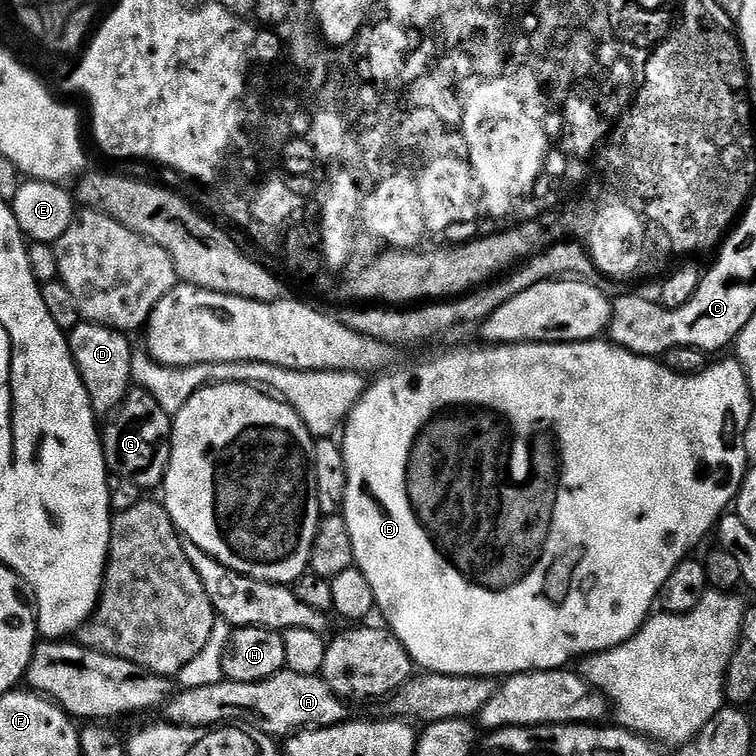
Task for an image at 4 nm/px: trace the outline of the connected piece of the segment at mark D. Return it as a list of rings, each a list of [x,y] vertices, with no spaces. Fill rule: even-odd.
[[[82,322],[74,326],[72,331],[67,333],[70,354],[76,363],[78,374],[82,378],[82,386],[86,386],[86,394],[90,398],[90,406],[96,411],[97,417],[108,418],[116,411],[116,407],[124,401],[124,396],[128,389],[133,387],[132,379],[132,354],[134,345],[131,344],[129,337],[125,333],[107,328],[101,324],[89,324]]]

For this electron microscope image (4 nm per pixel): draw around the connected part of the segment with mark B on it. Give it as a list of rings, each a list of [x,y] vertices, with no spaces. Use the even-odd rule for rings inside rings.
[[[597,338],[597,339],[594,339],[594,340],[586,340],[586,341],[584,341],[584,343],[582,343],[582,344],[497,344],[497,345],[495,345],[495,346],[479,346],[479,347],[480,347],[480,348],[456,348],[456,349],[454,349],[454,350],[453,350],[453,352],[444,352],[444,353],[442,353],[442,354],[441,354],[441,356],[432,356],[432,357],[430,357],[430,358],[429,358],[429,360],[420,360],[420,361],[418,361],[418,362],[417,362],[417,364],[408,364],[408,365],[406,365],[406,366],[405,366],[405,368],[400,368],[400,369],[398,369],[398,368],[399,368],[399,367],[397,367],[397,368],[396,368],[396,369],[395,369],[395,370],[388,370],[388,371],[385,371],[385,372],[384,372],[384,373],[383,373],[383,374],[380,374],[380,375],[377,375],[377,376],[376,376],[376,377],[375,377],[375,379],[373,379],[373,380],[376,380],[376,381],[374,381],[374,382],[373,382],[373,384],[372,384],[372,381],[371,381],[371,383],[369,383],[369,384],[368,384],[368,385],[367,385],[367,387],[365,387],[365,389],[364,389],[364,393],[363,393],[363,394],[362,394],[362,398],[361,398],[361,399],[360,399],[360,401],[359,401],[359,402],[357,402],[357,404],[356,404],[356,408],[355,408],[355,410],[354,410],[354,411],[352,411],[352,413],[350,413],[350,415],[349,415],[349,416],[348,416],[348,419],[347,419],[347,421],[346,421],[346,427],[345,427],[345,428],[344,428],[344,429],[343,429],[343,432],[342,432],[342,437],[343,437],[343,436],[344,436],[344,440],[343,440],[343,439],[342,439],[342,447],[343,447],[343,449],[344,449],[344,457],[345,457],[345,458],[346,458],[346,474],[347,474],[347,475],[348,475],[348,485],[347,485],[347,486],[346,486],[346,494],[345,494],[345,495],[344,495],[344,506],[343,506],[343,509],[342,509],[342,515],[343,515],[343,518],[344,518],[344,521],[345,521],[345,522],[346,522],[346,526],[347,526],[347,527],[348,527],[348,529],[349,529],[349,530],[350,530],[350,538],[351,538],[351,539],[352,539],[352,545],[353,545],[353,546],[354,546],[354,554],[355,554],[355,555],[356,555],[356,562],[355,562],[355,567],[358,567],[358,568],[360,568],[360,569],[361,569],[361,570],[362,570],[362,574],[366,574],[366,582],[370,582],[370,590],[374,590],[374,598],[375,598],[375,599],[376,599],[376,607],[377,607],[377,609],[378,609],[378,612],[379,612],[379,615],[381,615],[381,614],[382,614],[382,615],[384,615],[384,616],[385,616],[385,618],[386,618],[386,619],[388,619],[388,621],[386,621],[386,624],[387,624],[387,627],[388,627],[388,628],[389,628],[389,629],[390,629],[390,630],[391,630],[391,632],[393,632],[393,633],[394,633],[394,634],[395,634],[395,636],[396,636],[396,637],[398,637],[398,639],[399,639],[399,640],[400,640],[400,641],[401,641],[401,642],[402,642],[402,646],[403,646],[403,647],[404,647],[404,648],[405,648],[405,650],[407,650],[407,651],[408,651],[408,653],[409,653],[409,654],[410,654],[410,658],[411,658],[411,659],[412,659],[412,663],[413,663],[413,665],[416,665],[416,666],[419,666],[419,667],[420,667],[420,664],[421,664],[421,666],[422,666],[422,667],[421,667],[421,669],[424,669],[424,670],[427,670],[427,671],[430,671],[430,672],[437,672],[437,673],[438,673],[438,674],[446,674],[446,675],[447,675],[447,676],[495,676],[495,677],[497,677],[497,678],[507,678],[507,677],[509,677],[509,676],[516,676],[516,675],[518,675],[518,674],[519,674],[519,672],[545,672],[545,671],[546,671],[546,670],[550,670],[550,669],[551,669],[551,668],[564,668],[564,667],[565,667],[565,666],[568,666],[568,665],[571,665],[571,664],[568,664],[568,663],[570,663],[570,662],[571,662],[571,660],[572,660],[572,659],[574,659],[574,660],[573,660],[573,661],[575,661],[575,660],[576,660],[576,659],[577,659],[577,658],[583,658],[583,657],[585,657],[585,656],[588,656],[588,655],[590,655],[590,653],[591,653],[591,652],[605,652],[605,651],[606,651],[606,649],[608,649],[608,648],[613,648],[613,647],[614,647],[614,646],[618,646],[618,645],[619,645],[619,644],[621,644],[621,643],[622,643],[622,642],[626,642],[626,641],[627,641],[627,640],[628,640],[628,639],[630,639],[630,638],[631,638],[631,636],[632,636],[632,635],[634,635],[634,634],[635,634],[635,633],[636,633],[636,631],[637,631],[637,630],[639,630],[639,629],[640,629],[640,628],[641,628],[641,626],[643,626],[643,624],[644,624],[644,621],[645,621],[645,620],[647,620],[647,619],[648,619],[648,617],[649,617],[649,615],[650,615],[650,613],[651,613],[651,612],[652,612],[652,611],[653,611],[653,608],[654,608],[654,605],[655,605],[655,604],[656,604],[656,603],[657,603],[657,600],[658,600],[658,597],[659,597],[659,594],[660,594],[660,591],[661,591],[661,590],[662,590],[662,586],[663,586],[663,585],[664,585],[664,583],[665,583],[665,582],[666,582],[666,578],[670,578],[670,570],[674,570],[674,566],[678,566],[678,562],[682,562],[682,561],[683,561],[683,560],[684,560],[684,559],[685,559],[685,558],[686,558],[686,557],[687,557],[687,556],[688,556],[688,555],[689,555],[689,553],[691,553],[691,552],[688,552],[688,551],[690,551],[690,550],[691,550],[691,548],[696,548],[696,547],[698,547],[698,546],[699,546],[699,544],[700,544],[700,539],[702,539],[702,538],[703,538],[703,536],[704,536],[704,535],[706,535],[706,534],[707,534],[707,532],[708,532],[708,535],[709,535],[709,533],[711,533],[711,532],[712,532],[712,531],[713,531],[713,529],[715,529],[715,527],[716,527],[716,525],[717,525],[717,524],[719,524],[719,523],[720,523],[720,518],[721,518],[721,516],[723,516],[723,515],[725,515],[725,513],[727,513],[727,512],[728,512],[728,511],[729,511],[729,509],[731,509],[731,508],[732,508],[732,507],[733,507],[733,504],[734,504],[734,501],[735,501],[735,499],[736,499],[736,495],[737,495],[737,494],[738,494],[738,490],[739,490],[739,489],[740,489],[740,487],[741,487],[741,486],[742,486],[742,478],[743,478],[743,477],[744,477],[744,473],[745,473],[745,471],[746,471],[746,463],[745,463],[745,464],[744,464],[744,407],[746,407],[746,406],[747,406],[747,404],[748,404],[748,403],[750,403],[750,397],[749,397],[749,394],[748,394],[748,383],[747,383],[747,382],[746,382],[746,374],[745,374],[745,373],[744,373],[744,372],[743,372],[743,370],[741,370],[741,369],[740,369],[740,361],[739,361],[739,360],[737,360],[737,359],[735,359],[735,358],[729,358],[729,360],[724,360],[724,361],[722,361],[722,362],[721,362],[721,364],[716,364],[716,362],[712,362],[712,363],[709,363],[709,365],[708,365],[708,367],[707,367],[707,368],[704,368],[704,369],[703,369],[703,370],[702,370],[702,371],[701,371],[701,372],[693,372],[693,373],[692,373],[692,375],[691,375],[691,376],[679,376],[679,375],[678,375],[678,374],[677,374],[677,373],[676,373],[676,372],[671,372],[671,370],[670,370],[670,369],[668,369],[668,368],[665,368],[665,367],[664,367],[664,365],[663,365],[663,363],[661,363],[661,361],[660,361],[660,360],[659,360],[659,359],[656,359],[656,358],[649,358],[649,357],[646,357],[646,356],[635,356],[635,355],[634,355],[634,353],[633,353],[633,352],[628,352],[628,351],[627,351],[627,350],[625,350],[625,348],[617,348],[617,347],[616,347],[616,345],[615,345],[615,344],[613,344],[613,343],[611,343],[611,342],[605,342],[605,341],[604,341],[604,340],[603,340],[603,339],[600,339],[600,338]]]

